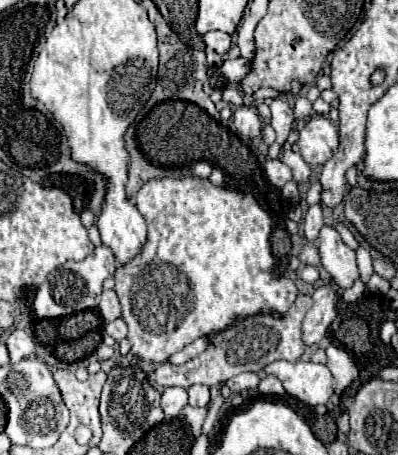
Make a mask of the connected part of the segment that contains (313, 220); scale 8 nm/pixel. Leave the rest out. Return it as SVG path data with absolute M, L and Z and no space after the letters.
M312 205L308 209L308 213L304 215L304 223L302 225L304 225L306 241L314 241L318 237L318 233L320 233L322 225L324 225L324 221L322 221L322 207L320 205Z

